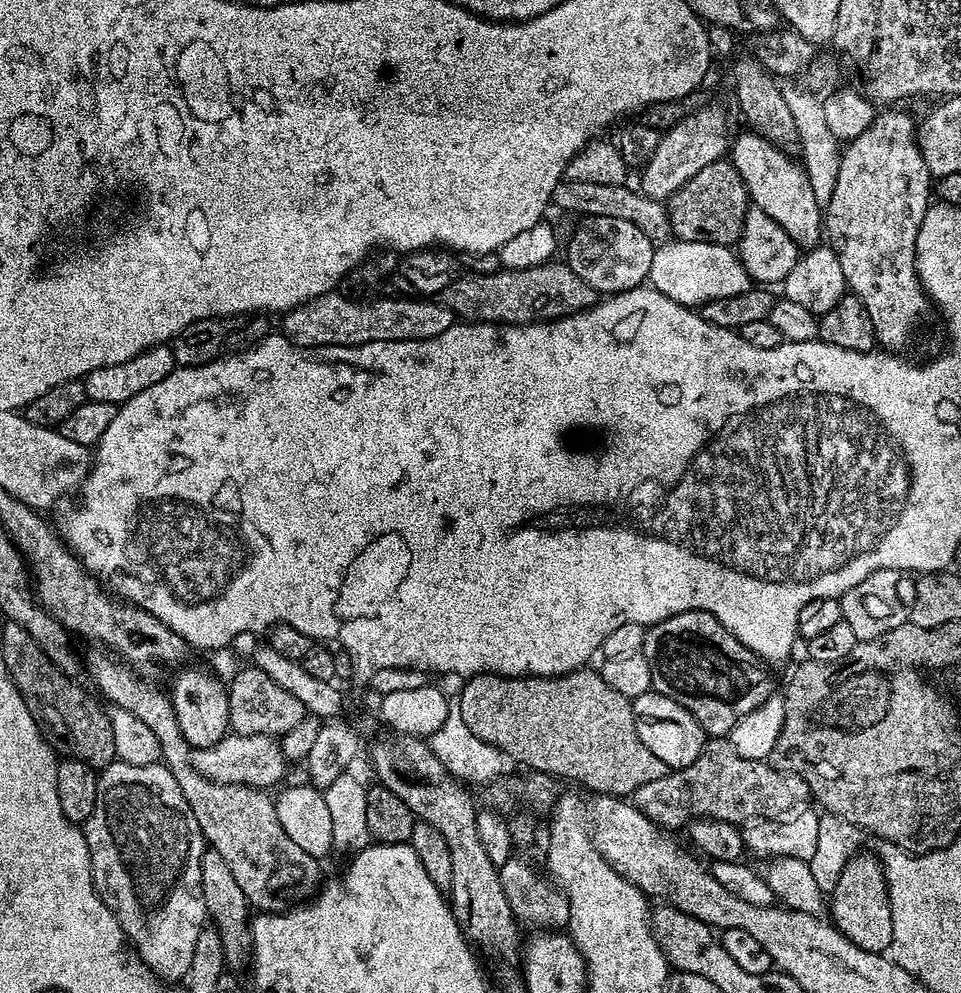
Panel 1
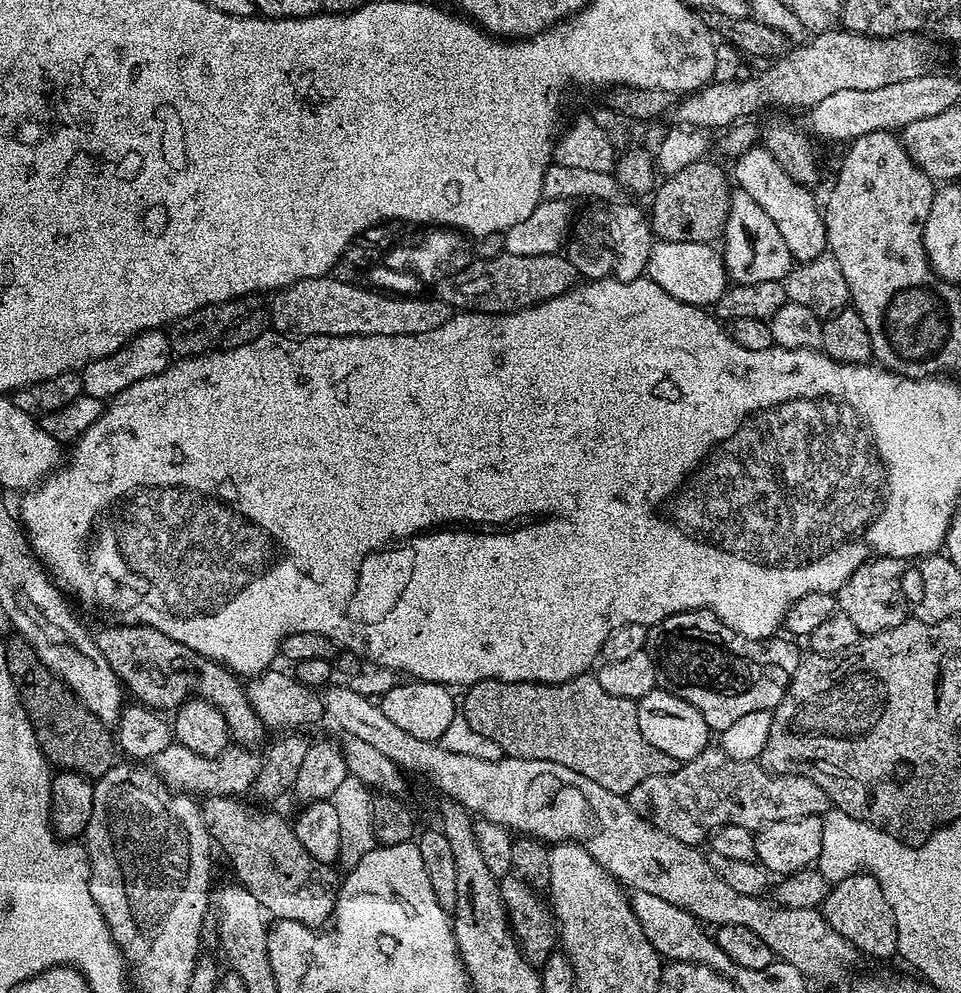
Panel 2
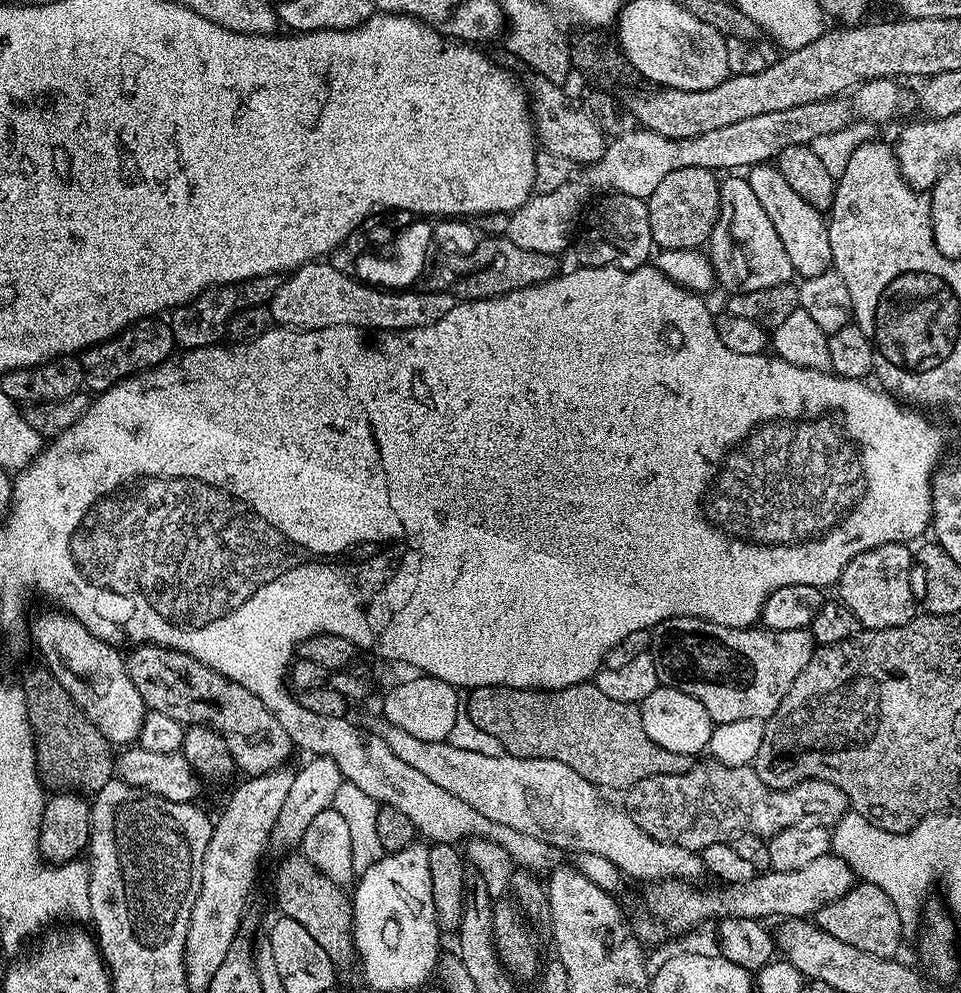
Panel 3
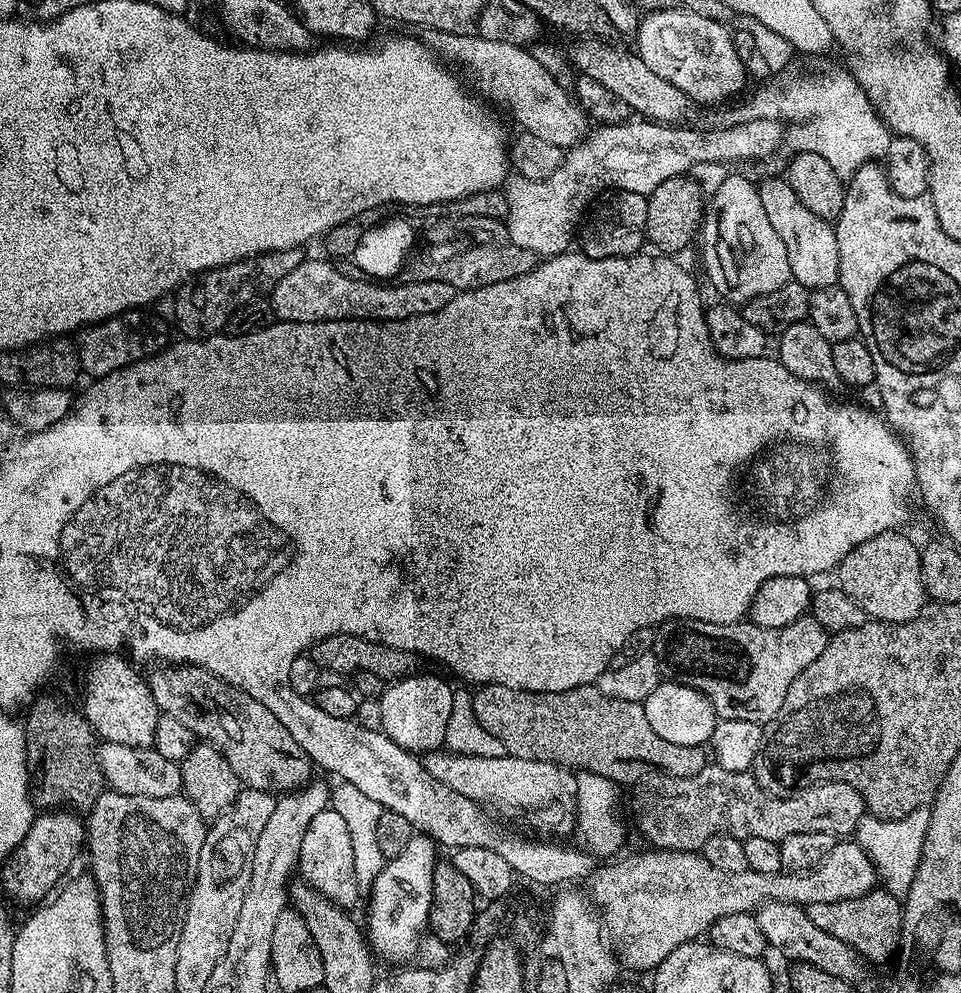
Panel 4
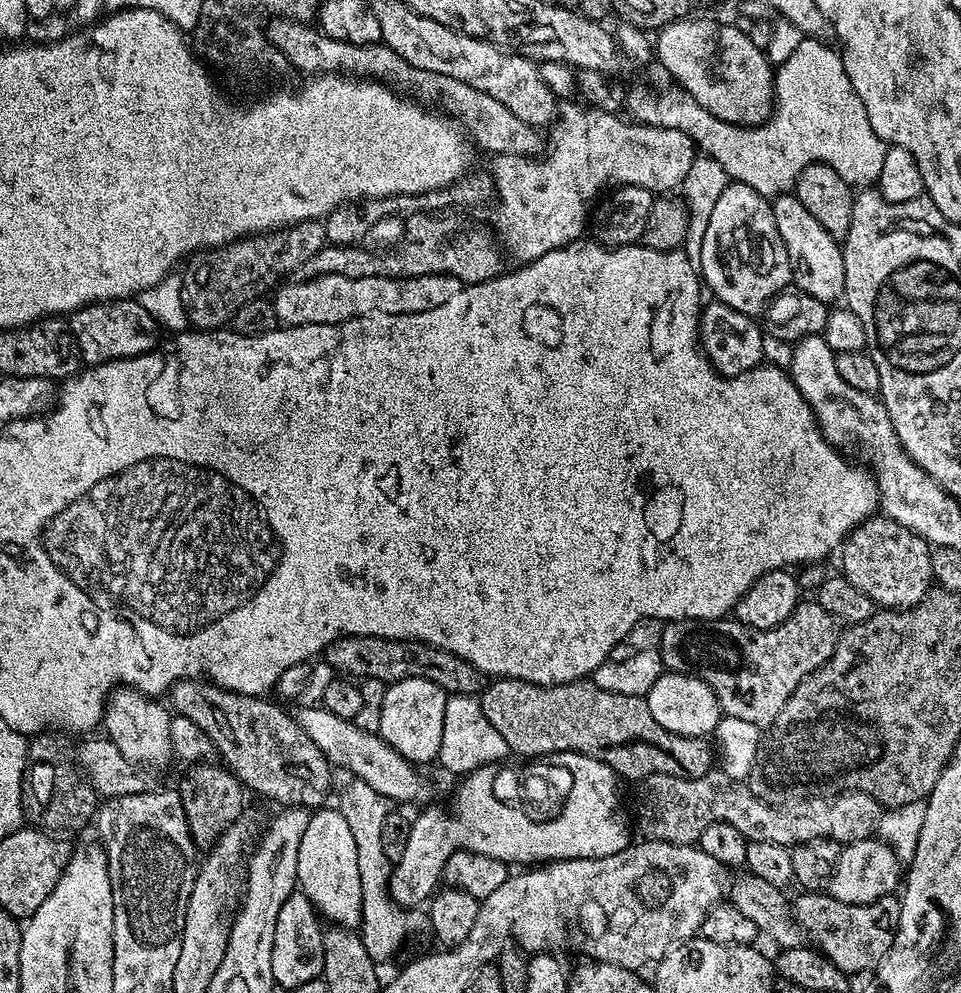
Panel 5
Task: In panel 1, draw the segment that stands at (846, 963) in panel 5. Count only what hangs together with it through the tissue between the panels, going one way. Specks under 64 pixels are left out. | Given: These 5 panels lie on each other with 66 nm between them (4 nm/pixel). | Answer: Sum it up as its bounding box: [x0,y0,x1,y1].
[830,850,894,953]

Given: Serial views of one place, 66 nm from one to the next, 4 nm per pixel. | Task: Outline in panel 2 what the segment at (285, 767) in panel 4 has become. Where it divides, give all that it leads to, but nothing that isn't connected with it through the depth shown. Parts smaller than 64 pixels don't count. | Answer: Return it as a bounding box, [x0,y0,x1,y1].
[95,622,266,746]

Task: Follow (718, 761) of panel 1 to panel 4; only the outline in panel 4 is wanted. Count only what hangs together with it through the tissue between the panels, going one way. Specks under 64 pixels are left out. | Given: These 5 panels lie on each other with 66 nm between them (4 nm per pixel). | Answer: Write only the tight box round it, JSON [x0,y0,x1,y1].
[631,763,865,852]

